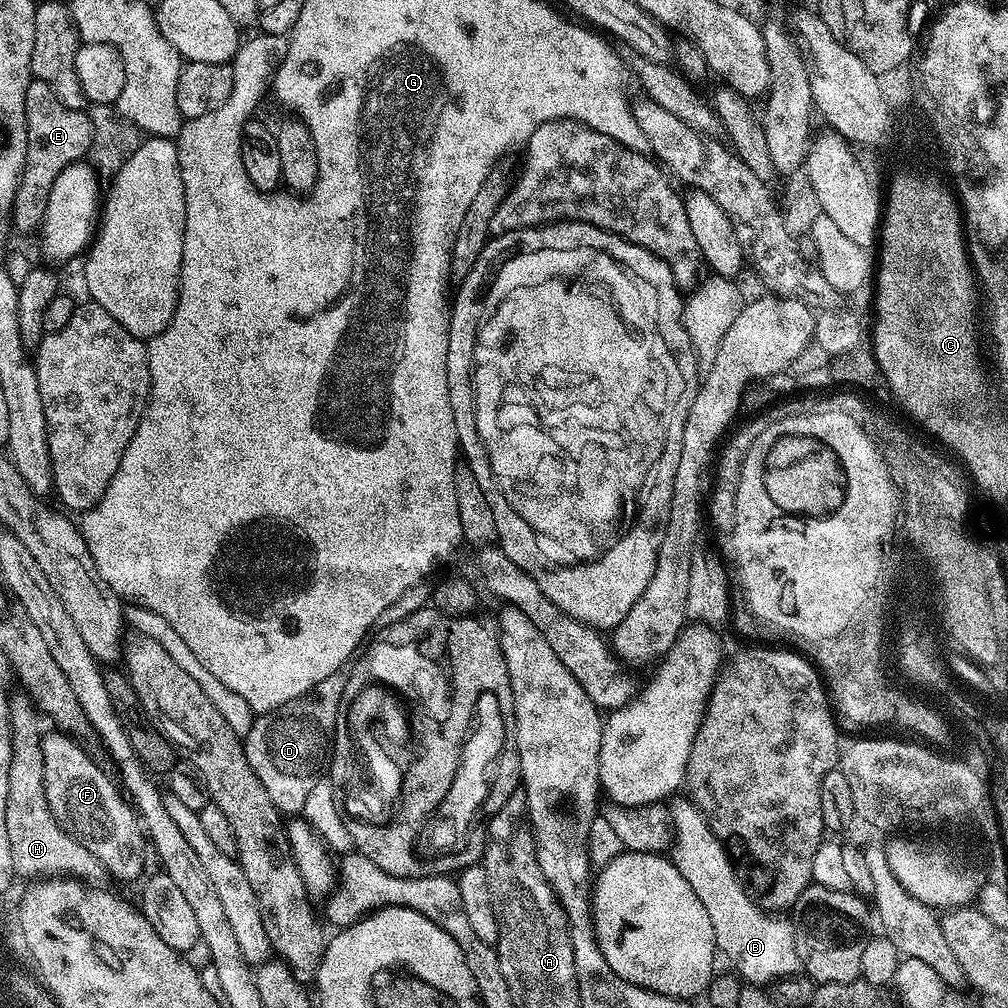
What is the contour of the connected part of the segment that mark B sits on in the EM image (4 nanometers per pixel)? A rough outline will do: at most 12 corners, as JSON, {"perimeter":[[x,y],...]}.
{"perimeter":[[671,801],[670,859],[698,894],[735,975],[801,971],[787,919],[744,893],[727,848]]}

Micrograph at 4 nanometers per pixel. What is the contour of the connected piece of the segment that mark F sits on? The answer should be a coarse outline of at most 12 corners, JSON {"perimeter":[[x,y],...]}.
{"perimeter":[[59,730],[41,744],[46,802],[116,880],[145,875],[133,805]]}

